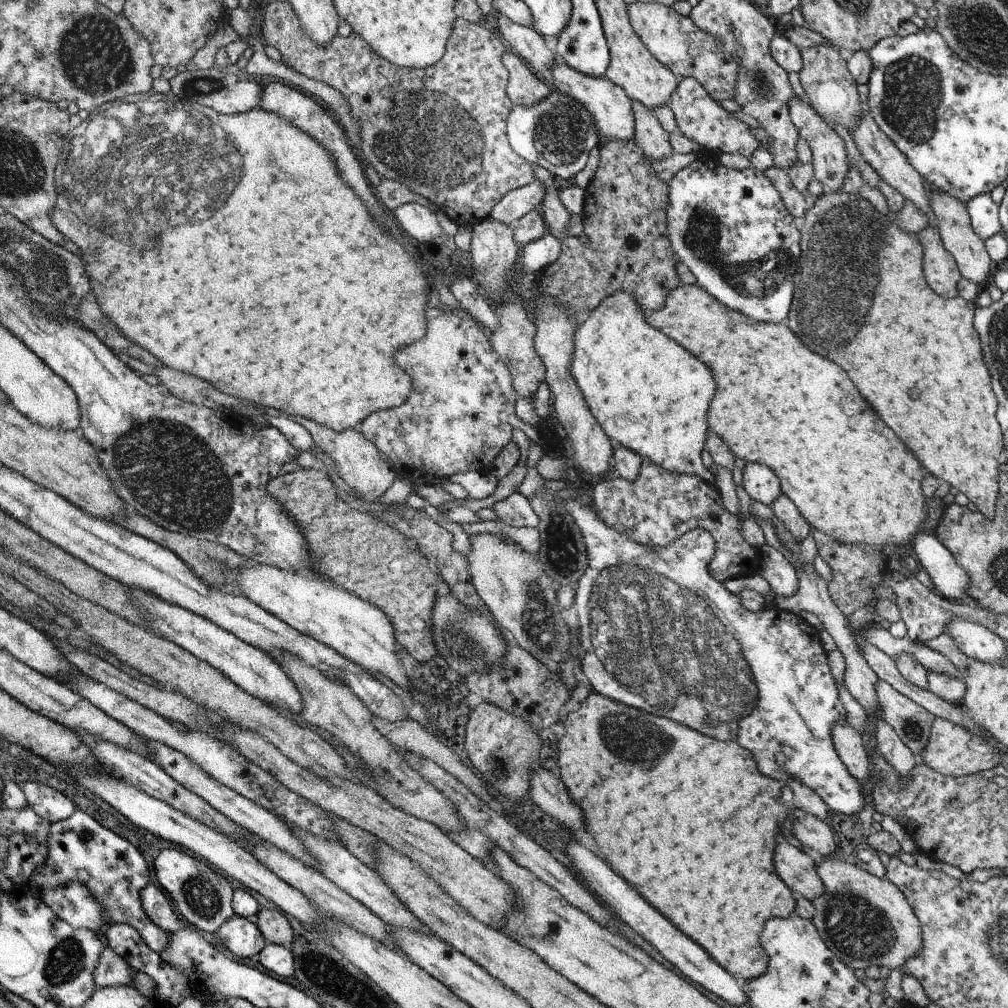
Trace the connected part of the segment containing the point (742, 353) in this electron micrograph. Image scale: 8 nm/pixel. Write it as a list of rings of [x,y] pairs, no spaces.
[[[698,284],[693,286],[680,285],[679,288],[669,293],[665,306],[659,312],[648,313],[645,317],[653,328],[660,330],[666,336],[670,336],[680,346],[684,346],[686,350],[694,352],[696,358],[702,358],[702,362],[706,362],[714,370],[714,376],[716,376],[716,382],[718,382],[718,394],[714,396],[714,402],[710,402],[710,408],[708,408],[708,414],[706,414],[708,430],[711,433],[718,434],[726,442],[726,446],[732,450],[735,459],[740,458],[747,463],[764,464],[764,466],[772,468],[772,472],[780,480],[781,494],[784,494],[786,498],[790,498],[790,501],[794,502],[794,506],[798,508],[798,512],[810,524],[812,530],[824,532],[838,543],[894,547],[912,543],[914,536],[924,530],[923,525],[928,511],[926,508],[926,498],[922,494],[922,480],[924,480],[926,470],[914,458],[914,454],[902,444],[902,440],[898,440],[896,434],[882,422],[882,418],[878,418],[878,426],[876,426],[874,410],[862,398],[858,388],[850,382],[848,374],[838,364],[834,364],[828,358],[822,358],[820,354],[816,354],[816,352],[808,350],[806,346],[802,346],[800,338],[792,333],[786,322],[757,322],[740,312],[727,309],[724,304],[713,298],[705,289],[699,287]]]

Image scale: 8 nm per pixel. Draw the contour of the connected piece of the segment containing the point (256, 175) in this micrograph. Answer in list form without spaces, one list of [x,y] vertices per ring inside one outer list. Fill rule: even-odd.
[[[153,92],[147,96],[144,94],[132,94],[129,100],[118,98],[118,100],[105,102],[93,110],[89,117],[73,130],[74,134],[70,134],[70,139],[76,136],[76,144],[74,144],[74,140],[70,140],[70,144],[66,146],[66,150],[62,150],[62,162],[58,164],[58,178],[60,178],[60,180],[58,180],[58,182],[60,182],[60,184],[58,184],[59,200],[58,206],[54,206],[52,220],[54,226],[56,226],[56,228],[58,228],[58,230],[60,230],[60,232],[62,232],[62,234],[64,234],[64,236],[66,236],[66,238],[75,246],[78,246],[80,257],[86,262],[86,266],[88,266],[90,280],[93,280],[95,284],[95,288],[92,291],[97,296],[98,304],[115,322],[120,332],[122,332],[126,338],[129,338],[133,343],[145,348],[150,354],[154,355],[157,359],[160,359],[165,366],[191,375],[194,374],[194,376],[198,376],[198,378],[204,378],[206,382],[211,386],[214,386],[218,391],[224,391],[225,394],[230,394],[230,397],[246,398],[246,401],[256,402],[263,408],[278,410],[279,413],[285,414],[290,418],[301,415],[303,418],[308,418],[313,422],[322,424],[335,432],[354,429],[356,424],[364,421],[370,414],[373,414],[378,410],[400,407],[402,404],[406,403],[406,400],[411,394],[411,389],[413,388],[413,381],[403,369],[399,368],[395,362],[395,355],[401,349],[419,342],[427,332],[427,317],[425,313],[434,300],[434,294],[430,292],[429,285],[427,284],[426,264],[420,259],[420,255],[416,250],[416,245],[414,245],[413,242],[405,247],[398,242],[398,238],[394,238],[392,234],[388,234],[386,230],[382,230],[382,226],[378,226],[378,222],[374,220],[371,212],[367,209],[367,204],[341,177],[333,154],[320,141],[314,139],[313,136],[309,135],[306,131],[302,131],[300,127],[297,127],[282,115],[263,110],[261,107],[246,113],[224,115],[223,113],[216,113],[205,105],[193,103],[188,100],[187,97],[177,97],[172,92],[167,95]],[[146,232],[148,232],[148,234],[160,234],[160,236],[156,238],[156,246],[150,248],[150,250],[136,248],[136,246],[124,244],[124,242],[120,240],[120,238],[126,238],[127,240],[130,234],[132,234],[132,240],[134,240],[134,236],[138,238],[140,234],[146,234]]]

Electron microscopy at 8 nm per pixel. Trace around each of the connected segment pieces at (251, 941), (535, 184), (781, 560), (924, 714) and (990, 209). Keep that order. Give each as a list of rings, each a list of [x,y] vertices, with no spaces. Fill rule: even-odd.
[[[236,915],[217,930],[222,944],[234,955],[242,958],[254,956],[265,948],[267,942],[253,920]]]
[[[536,179],[531,184],[506,194],[493,207],[487,219],[502,222],[506,226],[514,225],[542,204],[546,192],[543,183]]]
[[[764,544],[760,550],[758,574],[769,584],[777,596],[790,598],[799,590],[799,579],[795,567],[776,548]]]
[[[879,679],[874,688],[882,720],[892,726],[898,738],[918,757],[926,748],[935,717],[910,698],[894,690],[888,682]]]
[[[990,193],[974,196],[966,206],[972,229],[981,240],[986,241],[1003,232],[999,218],[999,205],[994,203]]]

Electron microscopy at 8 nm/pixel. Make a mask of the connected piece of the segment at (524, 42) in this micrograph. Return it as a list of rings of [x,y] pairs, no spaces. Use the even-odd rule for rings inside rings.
[[[498,13],[498,22],[500,25],[499,34],[504,41],[506,41],[506,45],[510,44],[512,51],[527,62],[534,75],[549,82],[551,68],[556,64],[558,56],[552,54],[550,48],[546,46],[546,42],[543,40],[543,37],[539,33],[536,33],[533,28],[527,28],[523,25],[511,22],[503,13]]]

